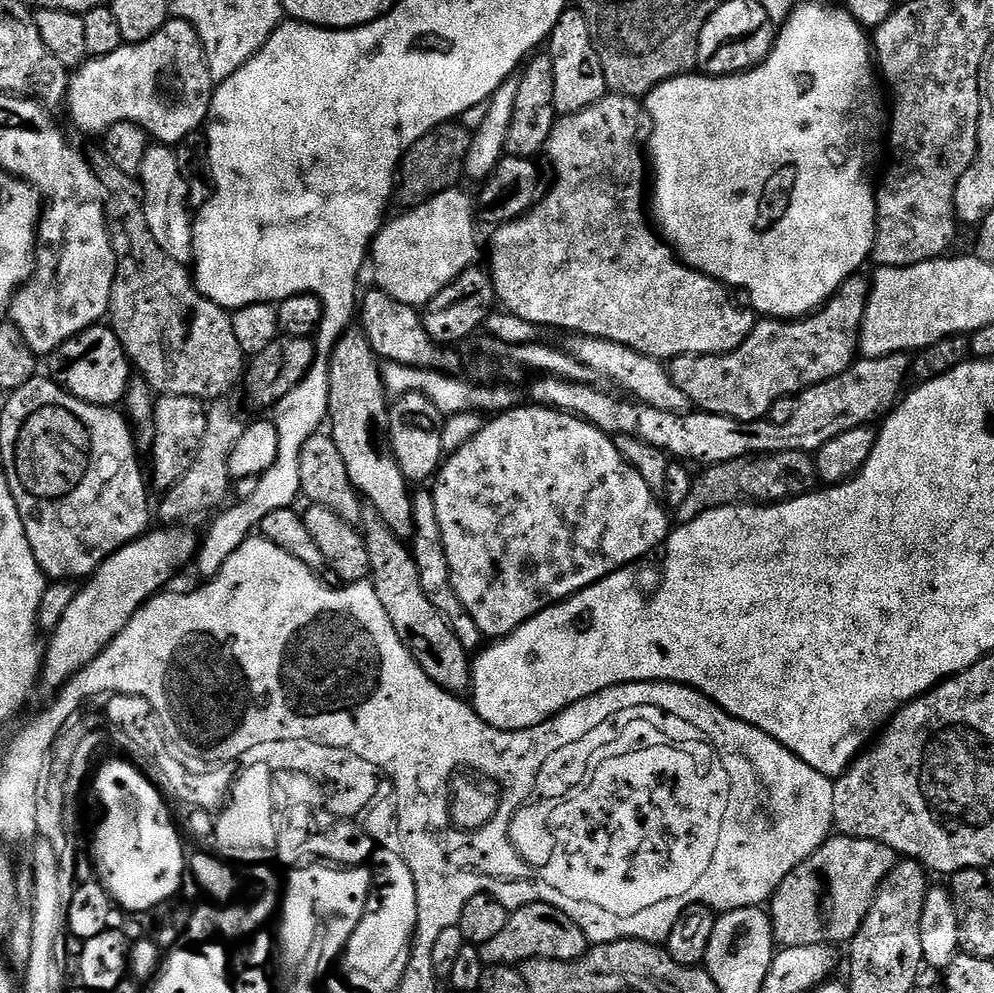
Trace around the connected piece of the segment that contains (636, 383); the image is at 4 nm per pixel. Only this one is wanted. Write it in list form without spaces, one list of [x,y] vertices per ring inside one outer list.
[[[573,335],[566,345],[568,355],[582,362],[592,373],[606,376],[625,388],[625,393],[631,394],[641,404],[648,404],[663,412],[685,413],[689,411],[690,403],[686,394],[674,386],[672,373],[661,361],[650,358],[633,348],[622,346],[618,342],[603,340],[597,336]]]

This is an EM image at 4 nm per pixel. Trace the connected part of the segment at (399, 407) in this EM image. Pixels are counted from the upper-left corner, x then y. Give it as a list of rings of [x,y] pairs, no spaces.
[[[407,392],[402,394],[391,405],[390,411],[390,438],[394,458],[398,458],[398,466],[409,482],[416,480],[431,481],[439,472],[442,461],[446,456],[444,447],[444,422],[445,417],[430,402],[430,398],[422,392]]]

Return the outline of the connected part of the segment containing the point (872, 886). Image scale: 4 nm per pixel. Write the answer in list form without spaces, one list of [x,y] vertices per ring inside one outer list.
[[[833,834],[825,844],[806,862],[802,862],[778,886],[770,901],[772,917],[772,933],[776,935],[777,945],[793,948],[794,946],[818,946],[830,944],[833,946],[847,945],[858,934],[866,914],[870,910],[876,891],[882,882],[894,870],[898,863],[898,854],[890,846],[877,840],[854,838]]]

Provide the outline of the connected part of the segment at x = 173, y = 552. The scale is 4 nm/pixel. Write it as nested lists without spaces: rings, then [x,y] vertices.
[[[160,526],[160,529],[149,530],[138,540],[131,540],[122,546],[110,558],[100,563],[100,567],[83,581],[77,591],[74,602],[70,602],[62,622],[51,633],[52,641],[47,641],[46,651],[42,656],[42,684],[53,690],[64,687],[68,679],[75,675],[134,618],[134,614],[147,600],[165,591],[172,580],[172,575],[183,564],[191,565],[198,551],[198,536],[187,532],[184,526]]]

